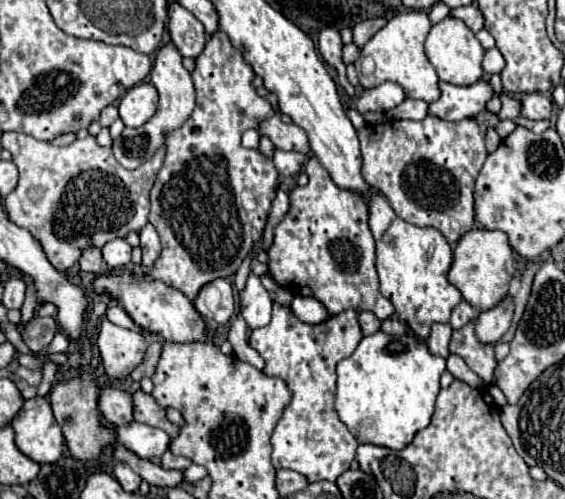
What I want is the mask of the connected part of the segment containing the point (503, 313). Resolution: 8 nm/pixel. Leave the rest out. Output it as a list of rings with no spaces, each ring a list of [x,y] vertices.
[[[507,295],[493,309],[487,309],[487,311],[479,313],[477,325],[475,325],[475,333],[477,333],[481,343],[499,343],[499,339],[505,335],[505,331],[511,325],[513,307],[515,307],[513,297]]]

